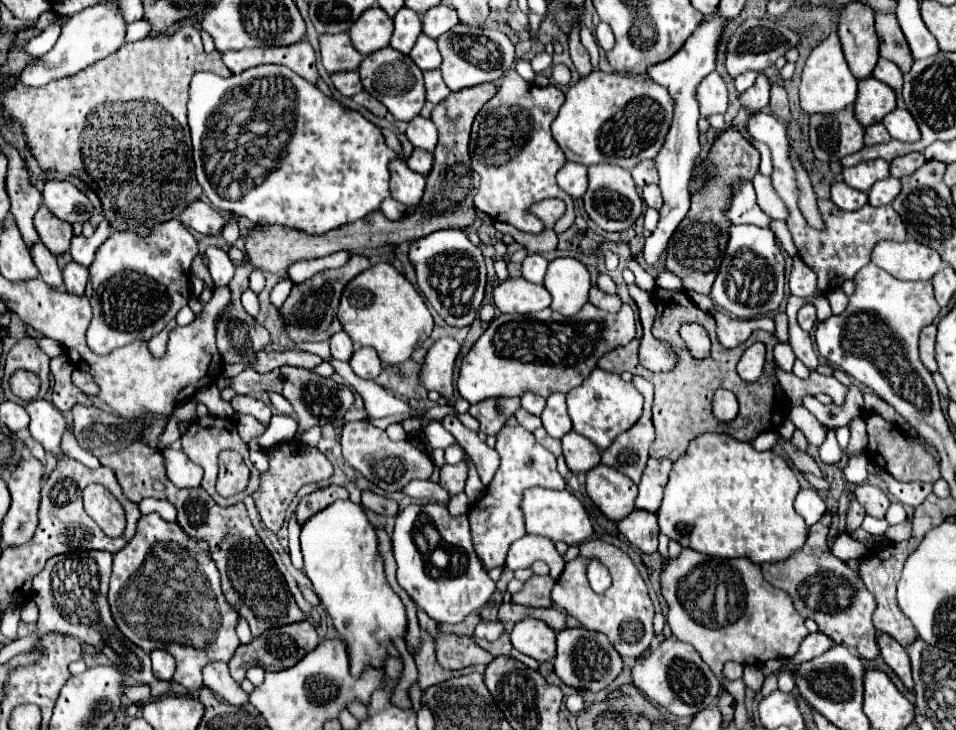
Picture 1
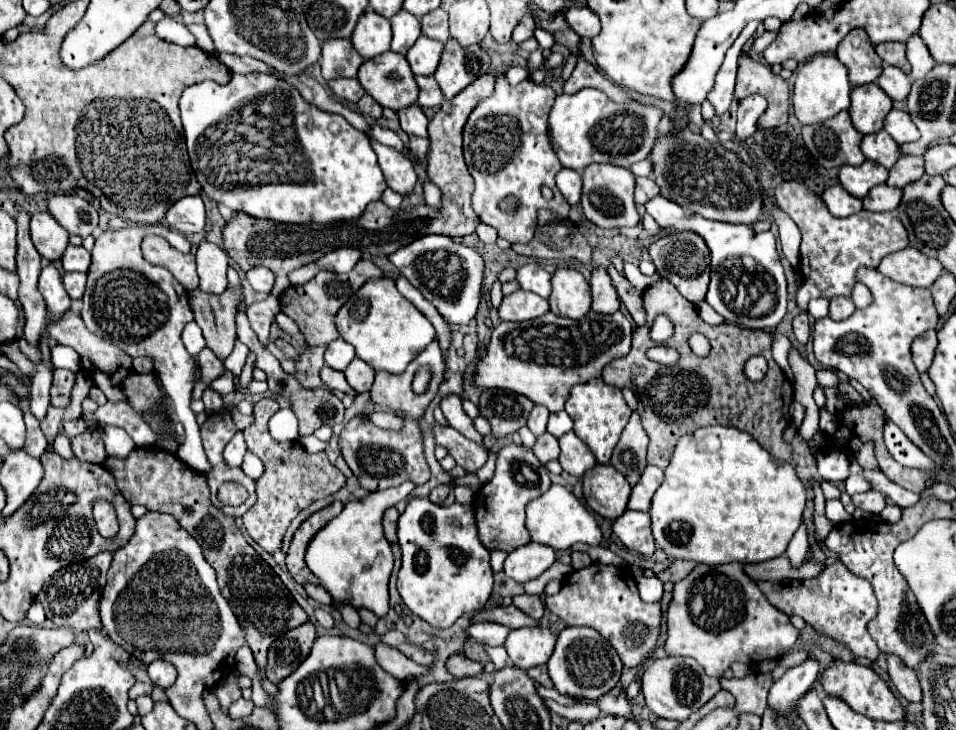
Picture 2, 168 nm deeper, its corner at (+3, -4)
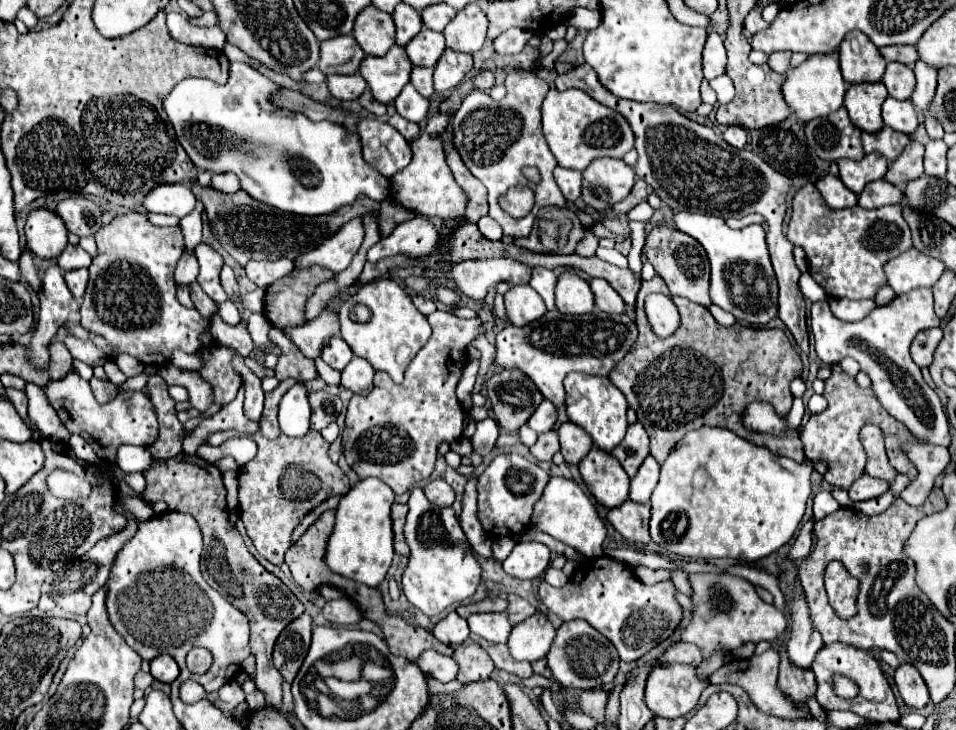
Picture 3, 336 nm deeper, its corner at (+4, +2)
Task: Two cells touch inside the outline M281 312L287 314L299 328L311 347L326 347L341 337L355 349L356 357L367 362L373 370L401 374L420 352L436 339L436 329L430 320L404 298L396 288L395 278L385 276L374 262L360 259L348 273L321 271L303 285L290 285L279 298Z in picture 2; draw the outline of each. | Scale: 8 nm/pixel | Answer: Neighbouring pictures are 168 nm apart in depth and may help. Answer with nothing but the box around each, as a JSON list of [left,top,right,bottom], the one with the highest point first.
[[279,259,385,347],[335,278,436,374]]

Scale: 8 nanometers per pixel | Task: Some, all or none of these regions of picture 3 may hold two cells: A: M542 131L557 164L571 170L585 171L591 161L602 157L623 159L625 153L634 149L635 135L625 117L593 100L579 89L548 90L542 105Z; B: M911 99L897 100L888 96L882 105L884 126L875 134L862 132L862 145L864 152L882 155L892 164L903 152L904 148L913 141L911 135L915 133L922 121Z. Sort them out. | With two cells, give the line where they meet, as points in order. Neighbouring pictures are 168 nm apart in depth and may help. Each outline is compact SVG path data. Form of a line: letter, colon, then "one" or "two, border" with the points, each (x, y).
A: one
B: two, border (886, 125), (898, 131), (903, 131), (910, 136)

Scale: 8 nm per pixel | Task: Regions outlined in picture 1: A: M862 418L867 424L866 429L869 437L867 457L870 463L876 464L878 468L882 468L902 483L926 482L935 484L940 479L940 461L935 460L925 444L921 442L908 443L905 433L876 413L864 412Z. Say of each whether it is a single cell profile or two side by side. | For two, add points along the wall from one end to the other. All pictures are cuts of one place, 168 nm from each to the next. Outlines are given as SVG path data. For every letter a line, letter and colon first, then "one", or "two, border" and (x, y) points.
A: one

